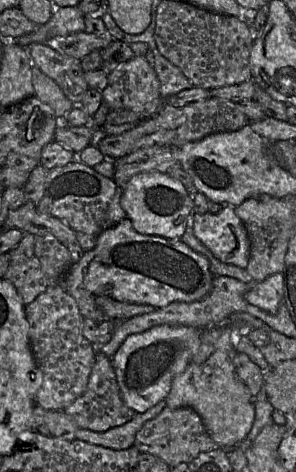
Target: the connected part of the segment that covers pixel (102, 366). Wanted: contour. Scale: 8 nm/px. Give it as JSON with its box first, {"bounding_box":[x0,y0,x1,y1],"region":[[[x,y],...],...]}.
{"bounding_box":[63,351,136,432],"region":[[[97,351],[85,392],[65,408],[63,412],[70,416],[79,428],[97,432],[104,432],[113,427],[123,425],[136,414],[124,403],[111,359],[101,351]]]}

